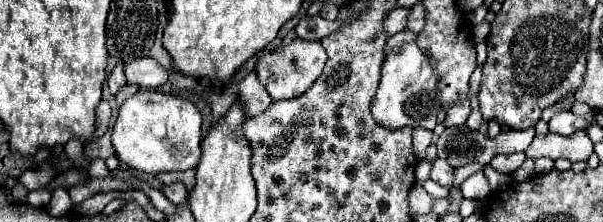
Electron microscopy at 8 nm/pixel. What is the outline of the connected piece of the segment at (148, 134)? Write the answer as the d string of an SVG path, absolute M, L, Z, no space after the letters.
M139 91L119 107L113 127L113 149L119 161L131 169L151 175L195 169L201 159L199 143L201 113L183 97L163 95L159 91Z

